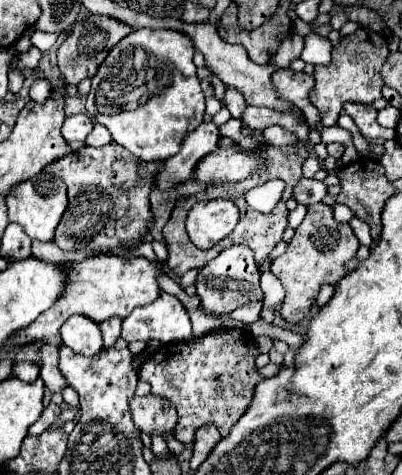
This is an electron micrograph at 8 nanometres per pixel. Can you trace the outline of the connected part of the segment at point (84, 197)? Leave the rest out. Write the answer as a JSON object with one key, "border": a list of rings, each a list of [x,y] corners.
{"border":[[[117,143],[101,149],[83,147],[49,163],[43,171],[63,179],[69,191],[69,207],[57,225],[55,243],[63,251],[99,251],[139,241],[149,231],[149,193],[161,165],[163,161],[141,161]]]}

